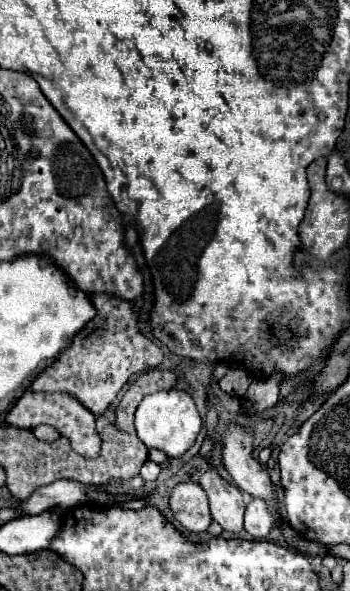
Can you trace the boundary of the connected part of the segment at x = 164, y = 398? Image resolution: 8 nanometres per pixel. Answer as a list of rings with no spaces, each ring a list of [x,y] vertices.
[[[168,389],[168,391],[158,391],[154,395],[146,395],[136,409],[136,433],[140,441],[146,447],[166,451],[168,457],[178,457],[184,451],[188,451],[196,441],[200,425],[202,419],[192,395],[180,389]]]

